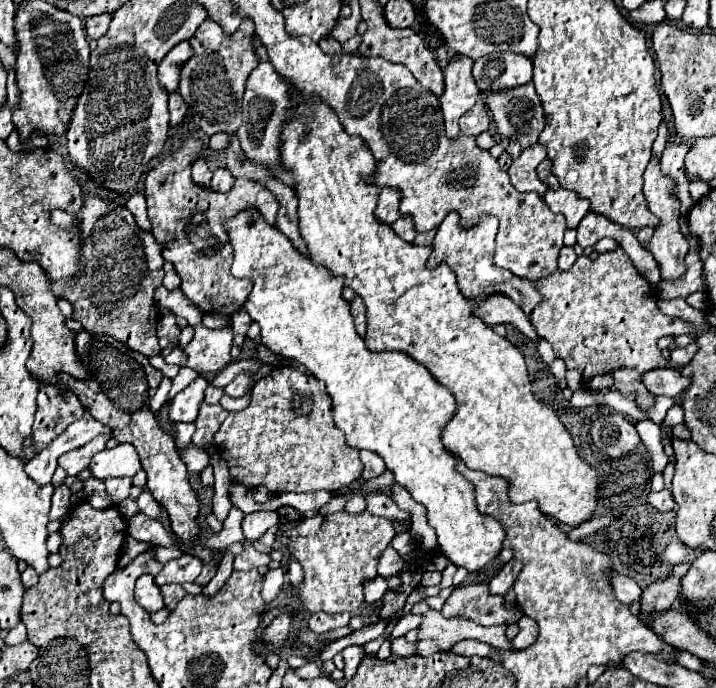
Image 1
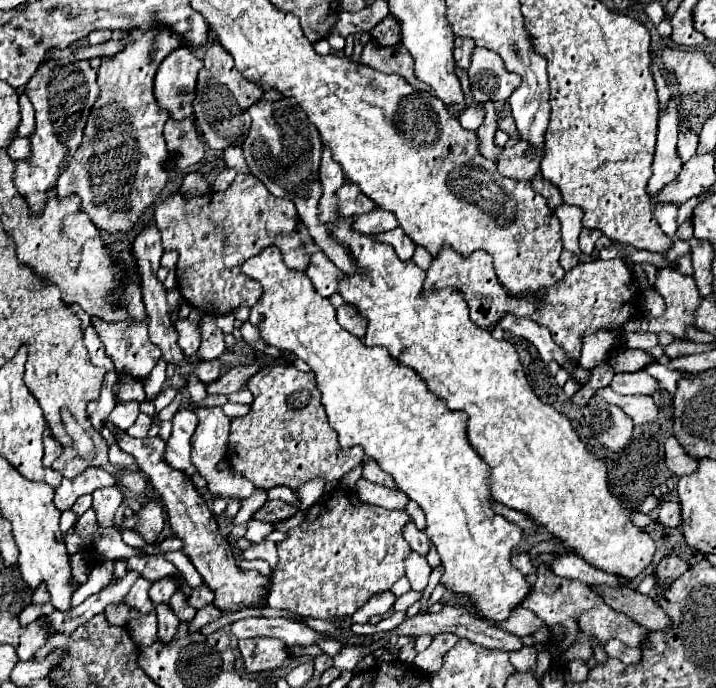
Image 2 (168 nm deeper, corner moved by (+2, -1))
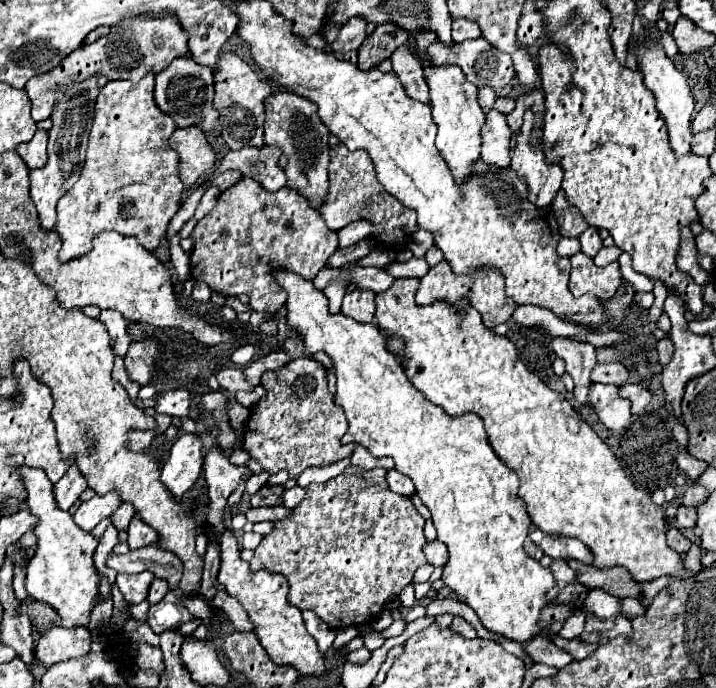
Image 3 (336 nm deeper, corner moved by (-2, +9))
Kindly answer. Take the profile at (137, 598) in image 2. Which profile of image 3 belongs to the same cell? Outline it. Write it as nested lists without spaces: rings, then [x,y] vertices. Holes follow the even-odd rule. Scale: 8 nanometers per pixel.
[[[118,574],[114,584],[124,594],[128,604],[138,604],[146,600],[152,580],[154,580],[152,574]]]

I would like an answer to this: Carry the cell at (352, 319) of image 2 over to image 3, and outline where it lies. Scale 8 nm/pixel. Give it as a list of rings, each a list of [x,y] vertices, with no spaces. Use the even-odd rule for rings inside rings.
[[[352,290],[344,296],[342,302],[342,314],[354,318],[356,322],[374,322],[374,312],[376,312],[376,304],[374,304],[376,292],[372,290]]]

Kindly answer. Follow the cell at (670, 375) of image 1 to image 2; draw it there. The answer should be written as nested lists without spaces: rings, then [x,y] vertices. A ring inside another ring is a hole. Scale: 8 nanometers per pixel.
[[[646,370],[614,374],[610,386],[620,394],[650,394],[652,396],[654,392],[662,390],[658,380],[654,380]]]

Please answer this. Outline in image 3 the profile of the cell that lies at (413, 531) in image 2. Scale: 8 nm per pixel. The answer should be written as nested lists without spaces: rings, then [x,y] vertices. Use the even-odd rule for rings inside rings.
[[[428,542],[424,546],[424,554],[432,566],[446,566],[448,562],[448,552],[442,542]]]

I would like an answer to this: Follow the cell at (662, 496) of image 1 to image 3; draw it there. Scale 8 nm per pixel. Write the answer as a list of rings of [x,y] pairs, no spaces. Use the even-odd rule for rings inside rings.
[[[680,506],[676,518],[674,518],[674,526],[676,528],[694,528],[696,526],[696,508],[686,508],[686,506]]]

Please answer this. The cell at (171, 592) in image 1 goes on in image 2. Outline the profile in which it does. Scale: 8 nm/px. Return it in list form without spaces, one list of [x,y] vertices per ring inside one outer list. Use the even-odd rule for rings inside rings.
[[[158,604],[156,614],[158,614],[158,638],[160,640],[172,640],[176,628],[178,628],[176,614],[172,612],[172,608],[168,604]]]

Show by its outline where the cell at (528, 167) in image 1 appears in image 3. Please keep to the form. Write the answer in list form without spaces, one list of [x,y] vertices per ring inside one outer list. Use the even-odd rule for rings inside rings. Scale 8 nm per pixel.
[[[492,108],[486,114],[486,124],[482,126],[482,160],[498,168],[508,168],[510,136],[512,132],[508,130],[506,116]]]

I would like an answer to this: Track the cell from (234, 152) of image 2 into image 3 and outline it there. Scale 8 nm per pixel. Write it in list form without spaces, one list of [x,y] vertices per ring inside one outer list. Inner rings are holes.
[[[250,146],[236,152],[230,150],[210,176],[220,174],[224,170],[240,170],[242,176],[260,182],[264,190],[276,192],[286,186],[286,174],[278,168],[280,154],[282,152],[276,152],[270,146],[264,146],[262,150]]]

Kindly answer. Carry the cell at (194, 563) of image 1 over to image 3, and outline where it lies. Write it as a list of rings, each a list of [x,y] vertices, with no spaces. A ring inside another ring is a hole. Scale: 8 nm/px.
[[[154,578],[154,582],[150,584],[150,590],[148,590],[148,602],[150,604],[156,604],[156,602],[160,602],[164,596],[166,596],[166,592],[168,592],[170,588],[168,588],[168,584],[162,580],[162,578]]]

